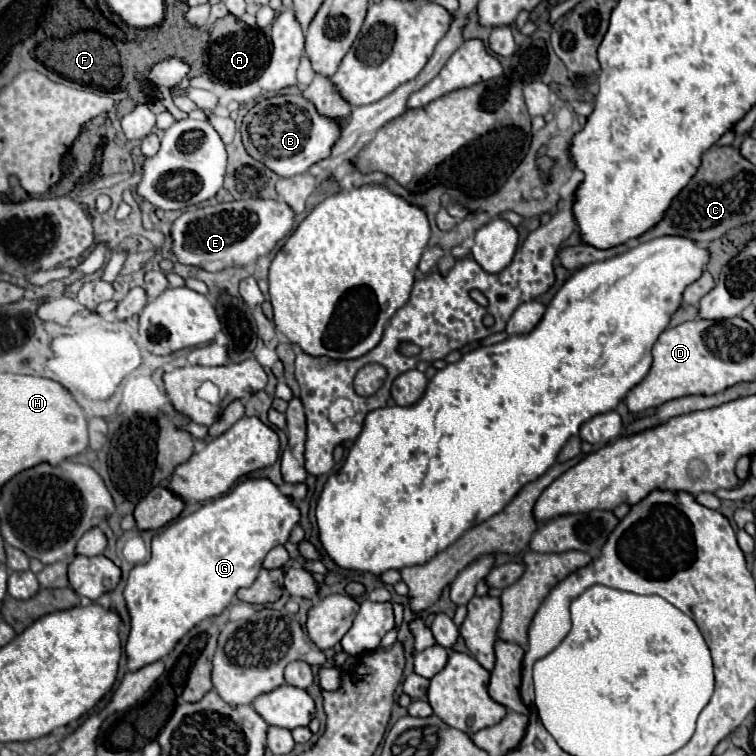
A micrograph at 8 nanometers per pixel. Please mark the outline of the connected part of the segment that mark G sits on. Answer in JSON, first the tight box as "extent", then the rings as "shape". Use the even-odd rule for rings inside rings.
{"extent":[124,480,300,672],"shape":[[[244,480],[228,494],[204,504],[198,512],[192,512],[178,522],[172,522],[166,530],[152,538],[152,556],[144,564],[136,564],[130,570],[124,600],[130,616],[130,634],[126,640],[128,670],[136,672],[148,664],[162,660],[178,640],[200,620],[210,618],[226,610],[240,588],[254,582],[262,570],[264,556],[280,544],[288,542],[290,530],[298,524],[300,512],[288,496],[284,496],[270,480]]]}

